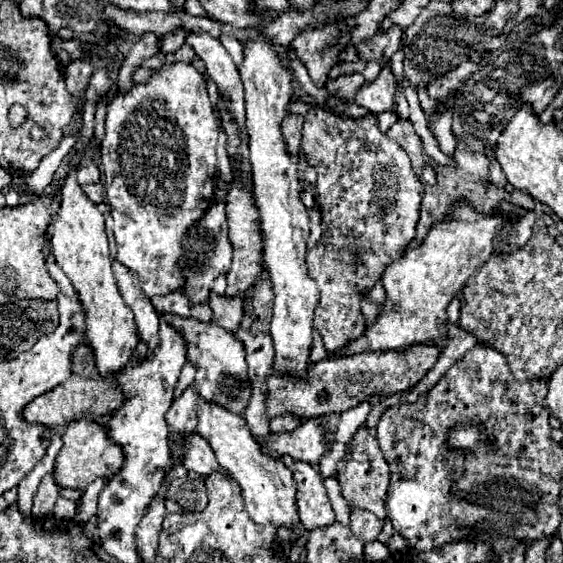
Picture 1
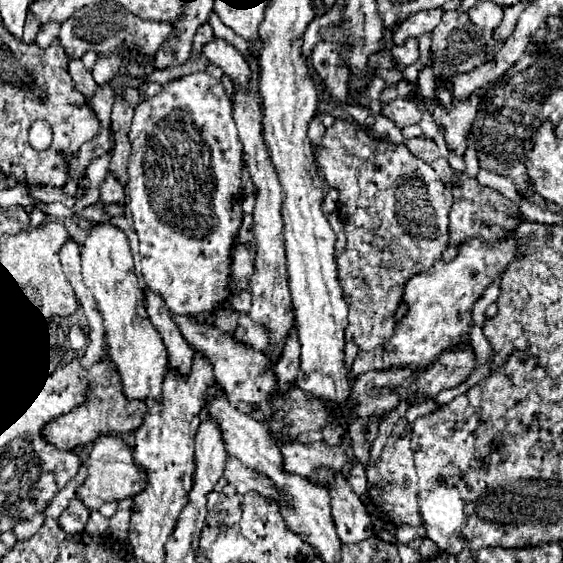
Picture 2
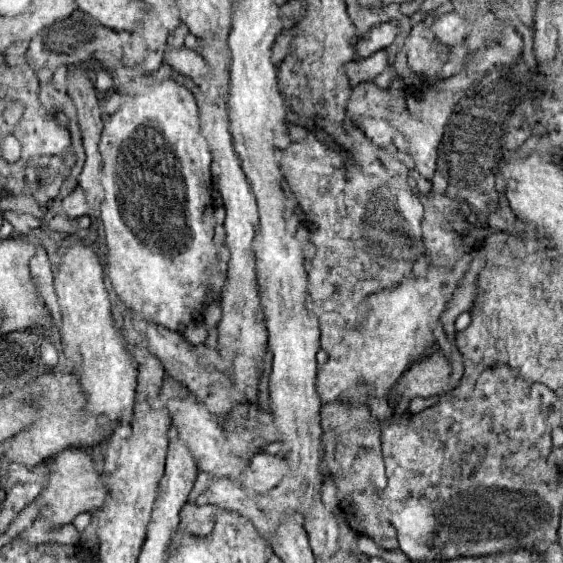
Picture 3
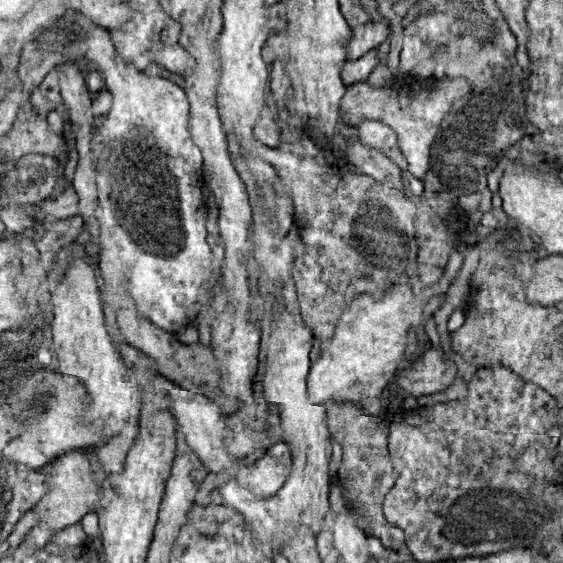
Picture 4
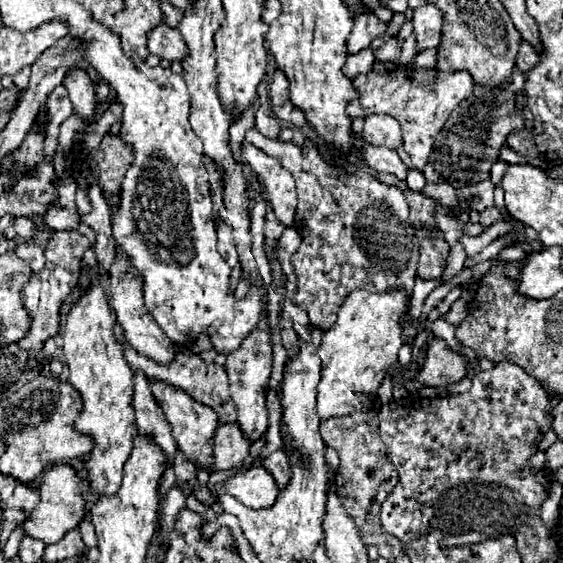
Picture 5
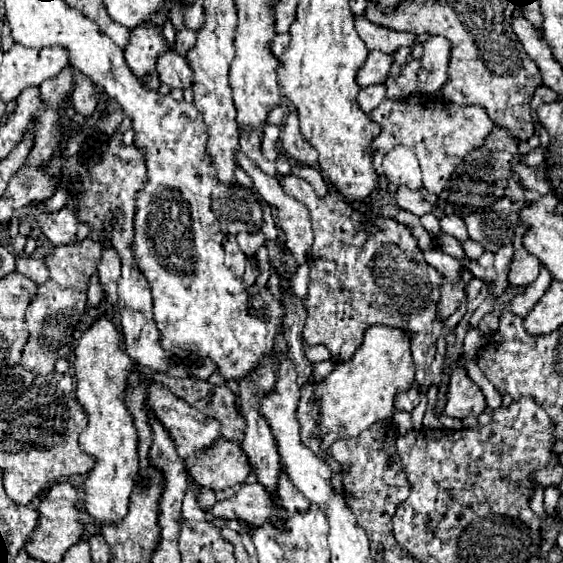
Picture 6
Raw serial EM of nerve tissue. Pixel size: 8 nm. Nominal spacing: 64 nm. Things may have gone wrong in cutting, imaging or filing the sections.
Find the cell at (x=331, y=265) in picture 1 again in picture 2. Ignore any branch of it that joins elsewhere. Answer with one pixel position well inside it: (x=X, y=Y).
(x=385, y=192)

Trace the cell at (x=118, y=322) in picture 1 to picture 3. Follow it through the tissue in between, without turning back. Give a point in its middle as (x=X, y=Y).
(x=95, y=347)

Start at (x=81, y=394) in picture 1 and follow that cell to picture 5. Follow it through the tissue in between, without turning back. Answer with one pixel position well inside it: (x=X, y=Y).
(x=39, y=420)

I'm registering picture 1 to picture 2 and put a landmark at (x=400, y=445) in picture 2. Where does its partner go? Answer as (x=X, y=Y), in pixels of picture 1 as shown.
(x=368, y=436)

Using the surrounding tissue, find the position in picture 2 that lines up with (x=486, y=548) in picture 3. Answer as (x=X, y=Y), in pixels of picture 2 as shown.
(x=514, y=538)

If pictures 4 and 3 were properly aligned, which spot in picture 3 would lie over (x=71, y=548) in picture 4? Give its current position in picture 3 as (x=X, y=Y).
(x=64, y=547)

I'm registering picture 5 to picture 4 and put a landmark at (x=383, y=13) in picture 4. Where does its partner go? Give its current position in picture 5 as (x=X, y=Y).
(x=385, y=5)

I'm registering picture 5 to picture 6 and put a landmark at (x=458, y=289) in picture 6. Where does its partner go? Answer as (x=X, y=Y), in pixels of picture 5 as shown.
(x=440, y=258)

